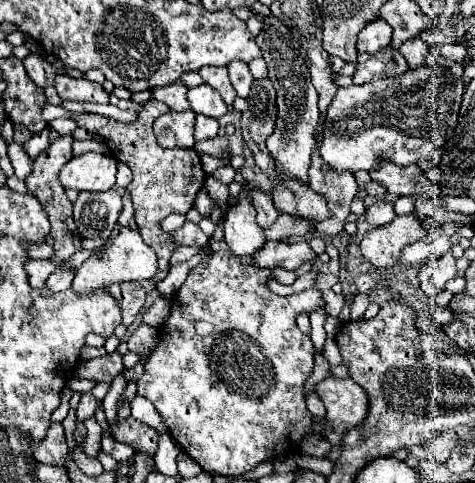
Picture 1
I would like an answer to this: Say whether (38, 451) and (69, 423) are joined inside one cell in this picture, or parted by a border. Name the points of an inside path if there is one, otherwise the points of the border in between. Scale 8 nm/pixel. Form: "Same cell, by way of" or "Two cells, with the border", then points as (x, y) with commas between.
Two cells, with the border (62, 423), (66, 435), (68, 450), (70, 452)

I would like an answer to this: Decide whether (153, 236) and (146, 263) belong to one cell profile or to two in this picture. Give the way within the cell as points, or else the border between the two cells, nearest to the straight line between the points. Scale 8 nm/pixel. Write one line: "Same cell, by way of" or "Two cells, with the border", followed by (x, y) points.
Two cells, with the border (107, 288), (114, 284), (123, 285), (124, 282), (146, 281), (155, 277), (158, 269), (157, 256), (149, 245), (143, 241), (139, 230)

